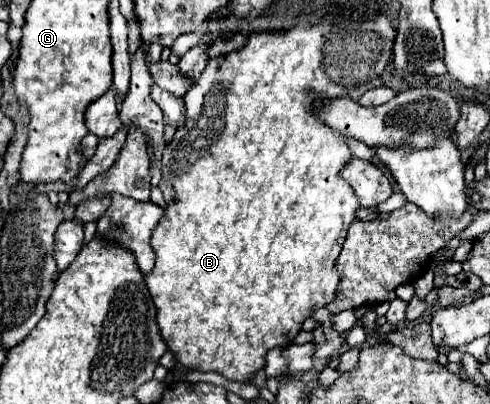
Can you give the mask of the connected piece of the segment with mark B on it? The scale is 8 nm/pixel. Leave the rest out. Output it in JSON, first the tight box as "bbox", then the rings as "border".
{"bbox":[145,17,359,383],"border":[[[327,17],[319,25],[307,27],[307,29],[293,29],[291,33],[259,33],[251,35],[243,49],[227,53],[217,59],[209,59],[205,71],[195,81],[195,85],[189,89],[189,93],[183,97],[187,107],[187,121],[185,127],[181,127],[173,141],[167,143],[163,149],[163,167],[161,167],[161,181],[159,189],[163,191],[167,211],[165,217],[157,223],[157,227],[151,233],[151,247],[157,255],[157,263],[153,271],[145,275],[147,289],[151,293],[151,299],[157,307],[157,325],[163,335],[163,341],[167,349],[175,355],[175,361],[183,367],[189,367],[195,371],[215,371],[223,377],[239,383],[251,383],[251,377],[263,369],[265,355],[273,347],[287,347],[293,343],[295,335],[301,331],[301,325],[307,317],[313,315],[319,307],[325,307],[333,301],[335,291],[339,287],[339,275],[335,271],[335,259],[341,251],[341,245],[345,241],[345,233],[349,223],[355,219],[355,211],[359,209],[359,203],[355,199],[355,193],[347,181],[339,177],[339,171],[343,165],[353,157],[345,135],[335,133],[333,129],[319,125],[315,117],[315,99],[325,97],[341,97],[347,95],[349,89],[345,85],[333,85],[329,81],[335,71],[339,73],[339,41],[337,41],[337,21],[333,17]]]}

